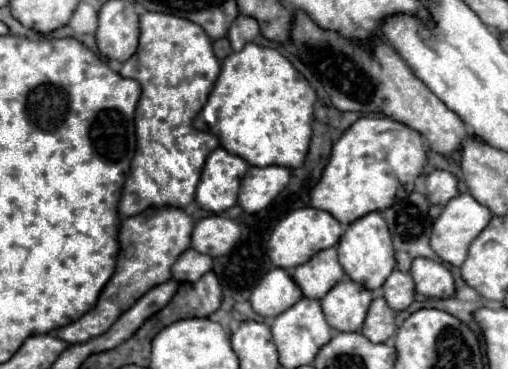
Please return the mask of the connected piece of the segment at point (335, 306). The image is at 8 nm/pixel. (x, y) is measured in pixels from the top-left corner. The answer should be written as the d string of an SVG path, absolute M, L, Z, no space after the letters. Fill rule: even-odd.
M350 278L340 280L322 300L328 324L340 332L358 332L370 308L372 292Z

